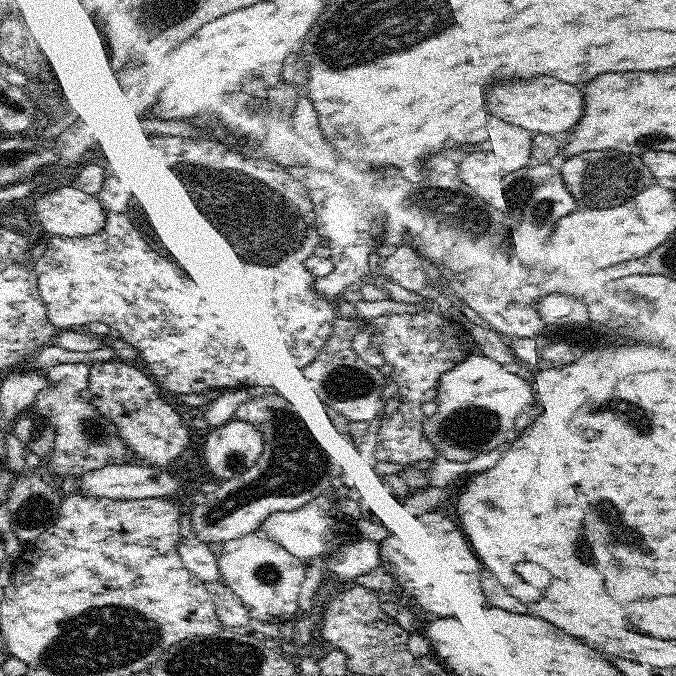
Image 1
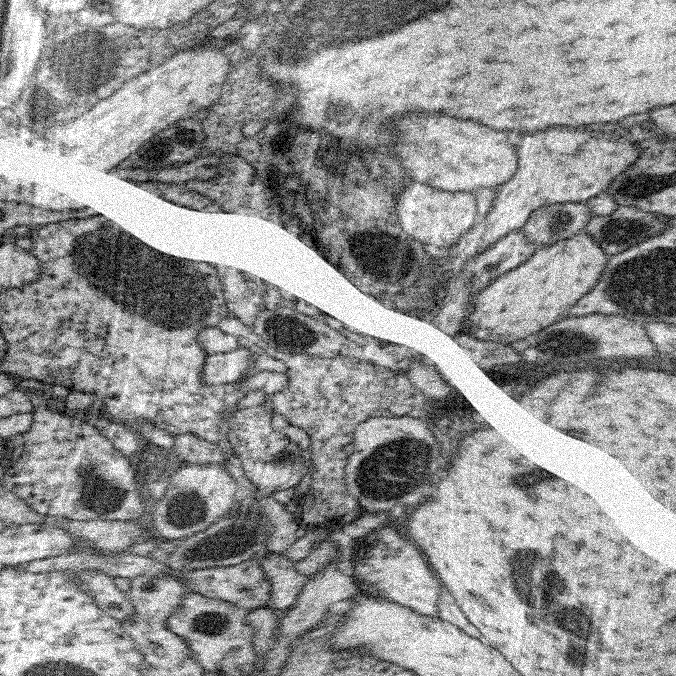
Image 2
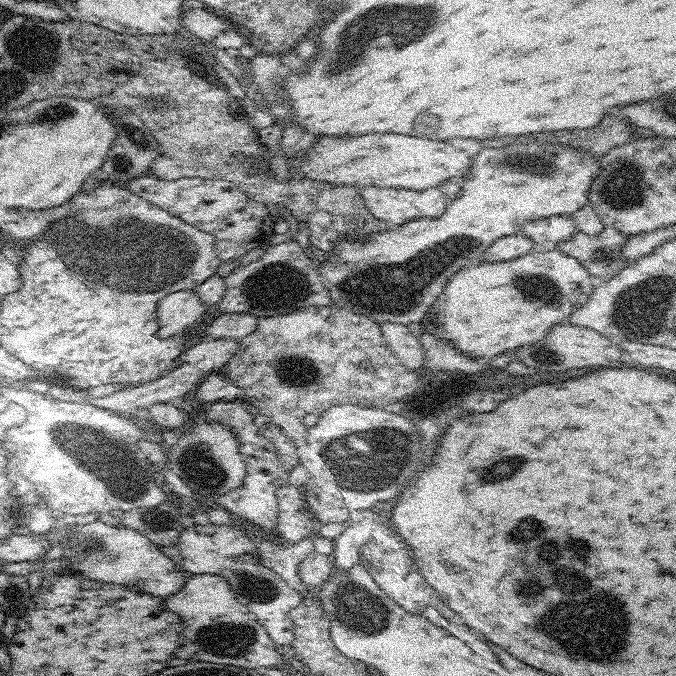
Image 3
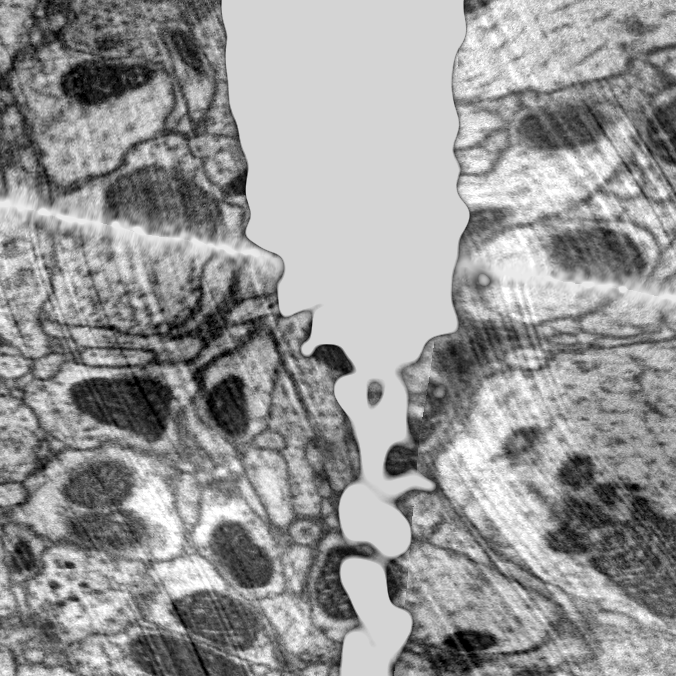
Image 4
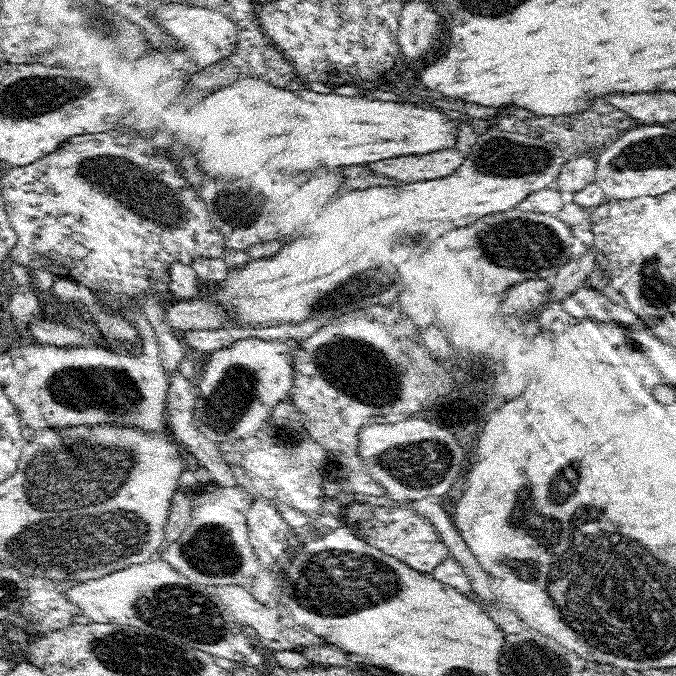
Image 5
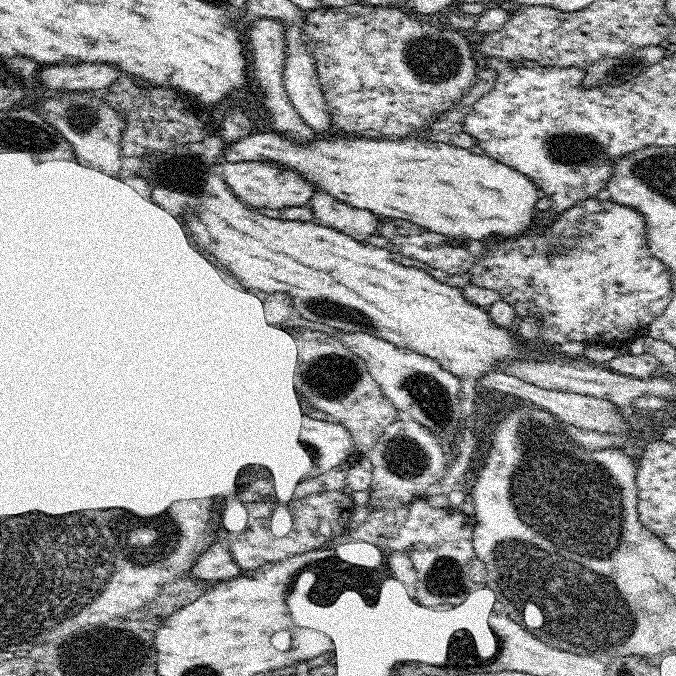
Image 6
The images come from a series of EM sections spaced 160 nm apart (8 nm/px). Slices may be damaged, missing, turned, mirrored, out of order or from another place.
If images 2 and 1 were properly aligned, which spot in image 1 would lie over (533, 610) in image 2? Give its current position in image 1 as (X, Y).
(592, 567)

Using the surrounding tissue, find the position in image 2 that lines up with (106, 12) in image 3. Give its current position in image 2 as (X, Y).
(145, 4)

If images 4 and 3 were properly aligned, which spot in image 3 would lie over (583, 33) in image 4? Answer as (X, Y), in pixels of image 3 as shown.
(536, 79)

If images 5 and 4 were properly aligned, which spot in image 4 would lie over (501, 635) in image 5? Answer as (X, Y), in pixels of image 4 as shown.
(523, 595)

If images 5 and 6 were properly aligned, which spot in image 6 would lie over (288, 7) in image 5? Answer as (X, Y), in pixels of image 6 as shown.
(433, 66)

